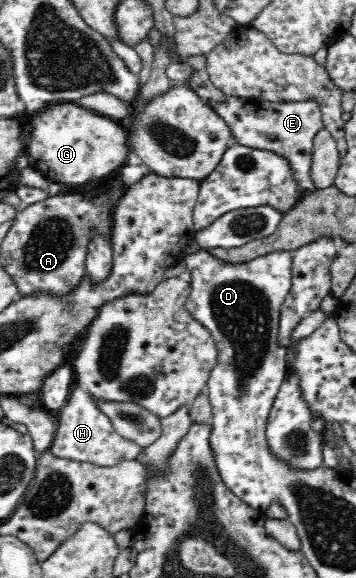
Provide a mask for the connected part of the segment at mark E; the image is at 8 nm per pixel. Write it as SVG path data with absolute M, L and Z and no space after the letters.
M231 96L223 103L212 101L211 107L226 121L231 134L237 142L258 150L274 151L284 157L292 169L301 199L314 196L320 190L314 185L312 170L313 140L323 128L323 118L318 103L304 102L268 102L258 98L240 98Z

